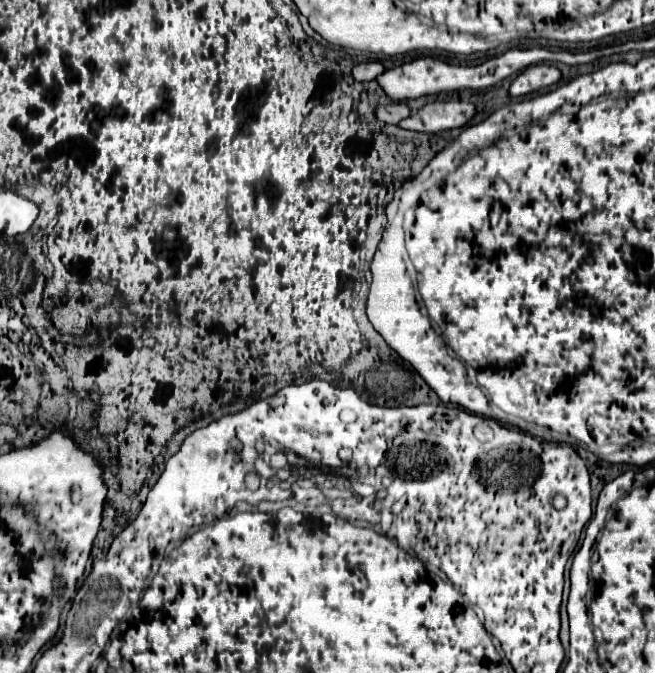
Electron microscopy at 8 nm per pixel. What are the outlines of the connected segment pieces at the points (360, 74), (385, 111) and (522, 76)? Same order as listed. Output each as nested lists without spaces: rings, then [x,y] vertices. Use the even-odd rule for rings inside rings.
[[[369,61],[369,63],[361,63],[353,69],[353,77],[355,81],[373,81],[383,73],[383,65],[377,61]]]
[[[393,103],[393,105],[387,105],[387,107],[377,107],[377,117],[379,117],[379,121],[383,121],[383,123],[399,125],[403,119],[411,117],[411,111],[409,111],[409,107],[403,105],[403,103]]]
[[[533,65],[519,73],[511,83],[511,97],[523,97],[529,93],[537,93],[545,87],[557,85],[561,81],[561,71],[555,65]]]

